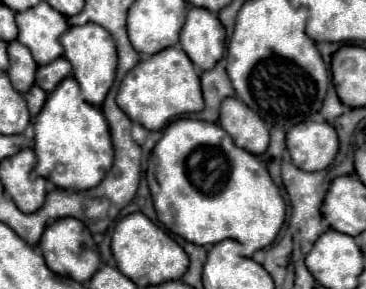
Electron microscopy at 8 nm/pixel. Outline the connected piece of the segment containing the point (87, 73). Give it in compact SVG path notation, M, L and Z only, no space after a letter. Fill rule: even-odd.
M93 22L83 26L73 26L61 36L61 46L65 50L65 58L73 66L73 76L79 82L85 100L93 106L101 106L115 80L115 68L117 68L117 50L109 32Z

